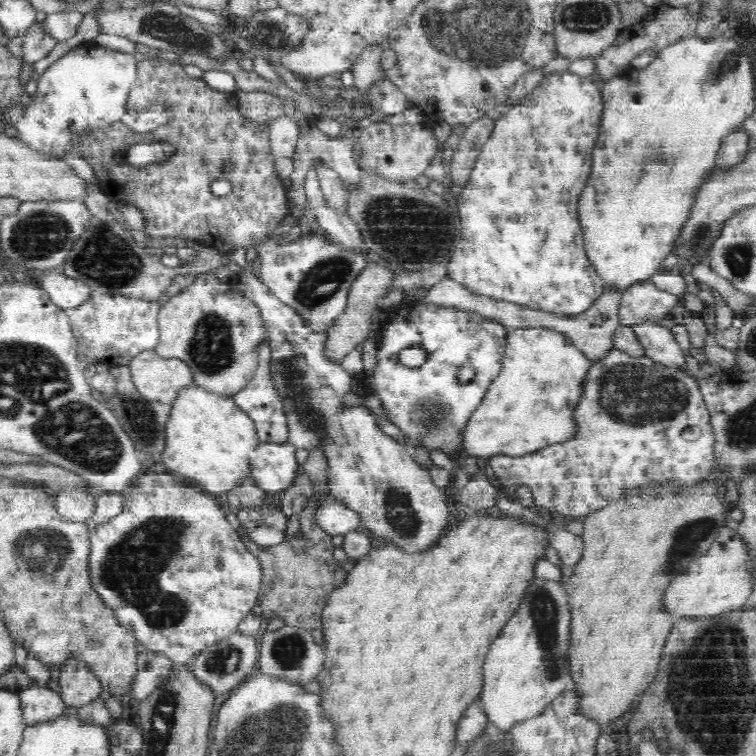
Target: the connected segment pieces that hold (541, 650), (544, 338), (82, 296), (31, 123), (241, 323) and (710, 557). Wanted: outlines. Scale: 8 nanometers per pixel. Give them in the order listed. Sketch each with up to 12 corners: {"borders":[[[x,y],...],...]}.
{"borders":[[[530,579],[492,640],[482,707],[504,732],[562,688],[568,594]],[[510,330],[466,426],[470,456],[522,457],[581,431],[591,360]],[[37,274],[54,304],[74,308],[92,298],[84,280]],[[90,43],[38,80],[15,124],[62,158],[74,129],[119,121],[138,56]],[[211,272],[157,314],[159,356],[231,397],[250,384],[270,329]],[[724,524],[710,550],[670,580],[672,626],[742,609],[744,543]]]}

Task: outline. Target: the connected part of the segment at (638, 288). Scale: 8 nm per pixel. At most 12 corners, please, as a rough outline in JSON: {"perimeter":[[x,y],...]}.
{"perimeter":[[647,281],[621,293],[619,323],[658,322],[677,296]]}

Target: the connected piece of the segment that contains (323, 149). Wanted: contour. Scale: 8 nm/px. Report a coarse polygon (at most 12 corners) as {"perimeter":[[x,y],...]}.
{"perimeter":[[304,128],[292,155],[296,204],[306,203],[305,176],[319,158],[356,194],[367,174],[353,159],[354,139]]}

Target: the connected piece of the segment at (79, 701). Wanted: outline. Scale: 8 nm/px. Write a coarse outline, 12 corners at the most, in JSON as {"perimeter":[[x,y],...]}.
{"perimeter":[[74,662],[61,668],[65,708],[82,708],[103,690],[97,676]]}

